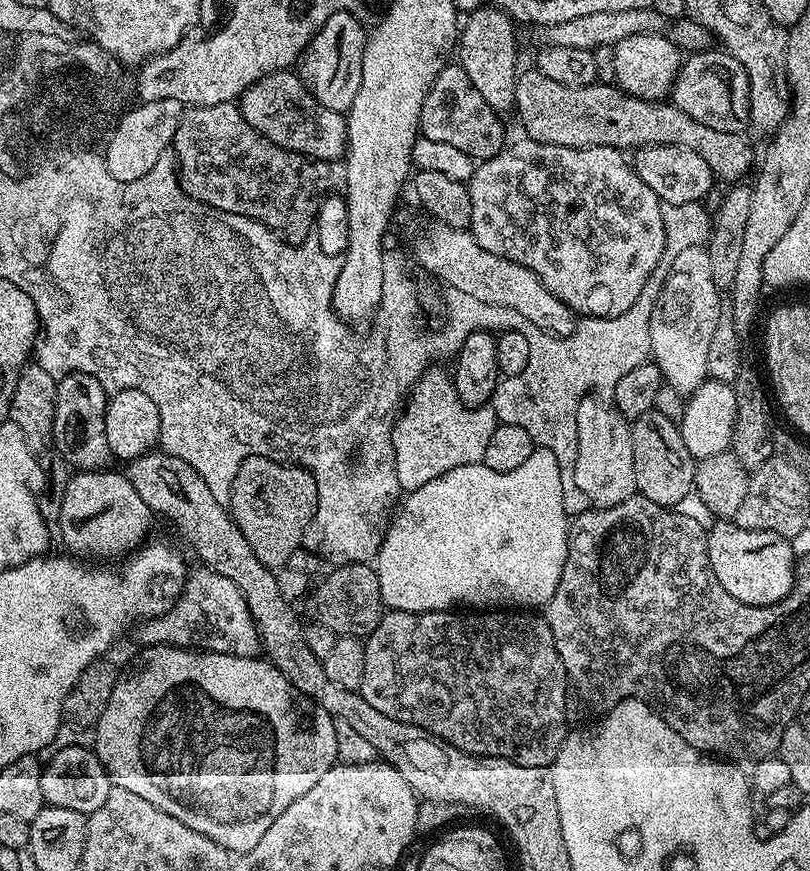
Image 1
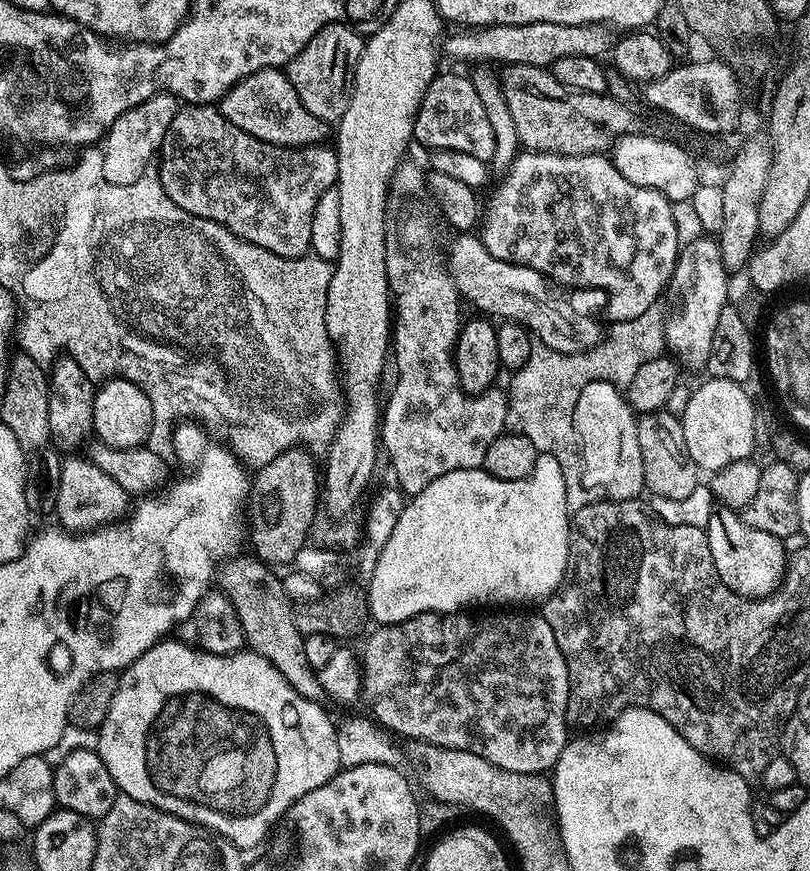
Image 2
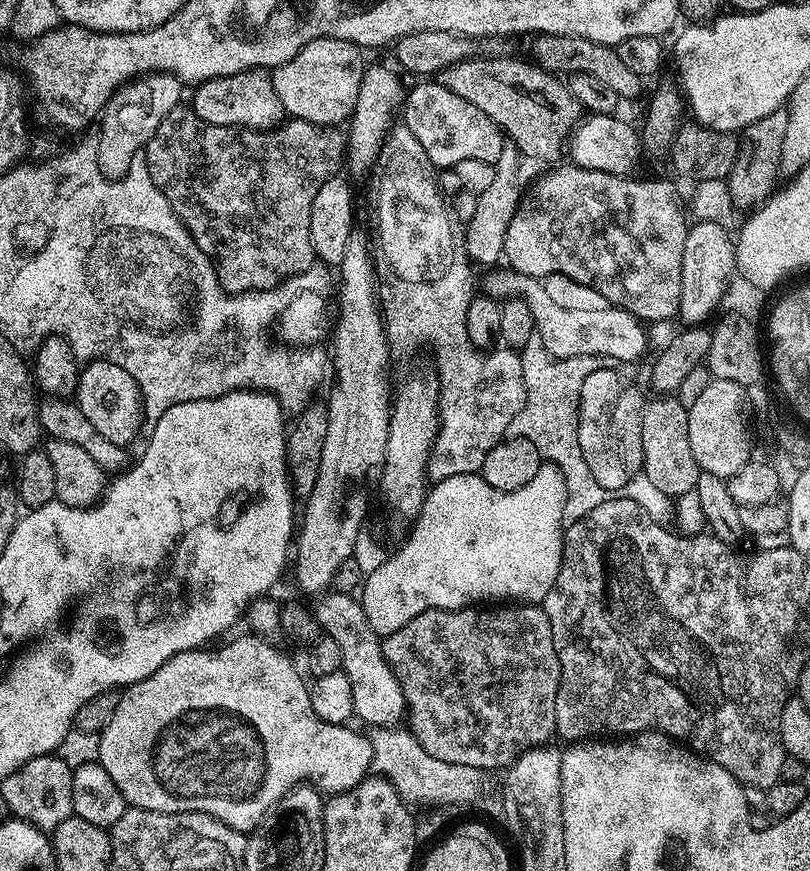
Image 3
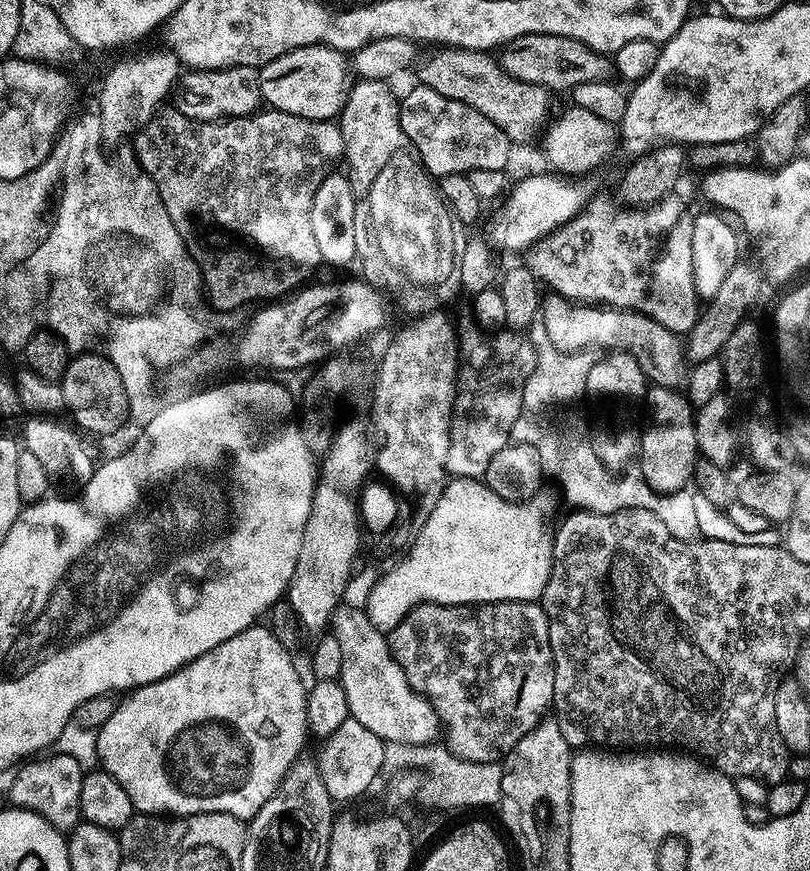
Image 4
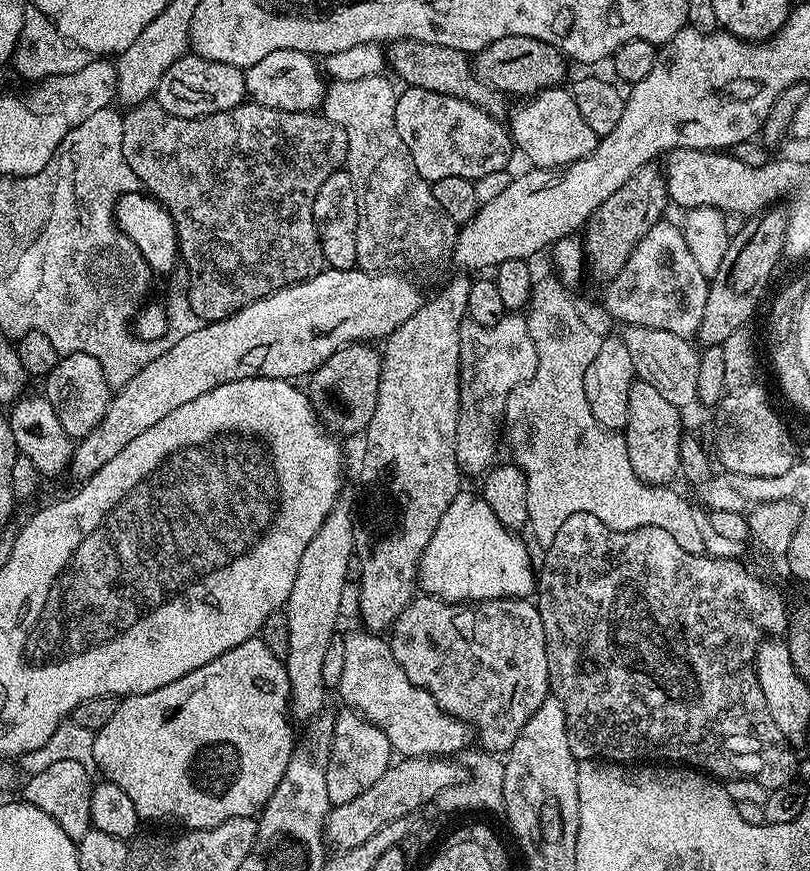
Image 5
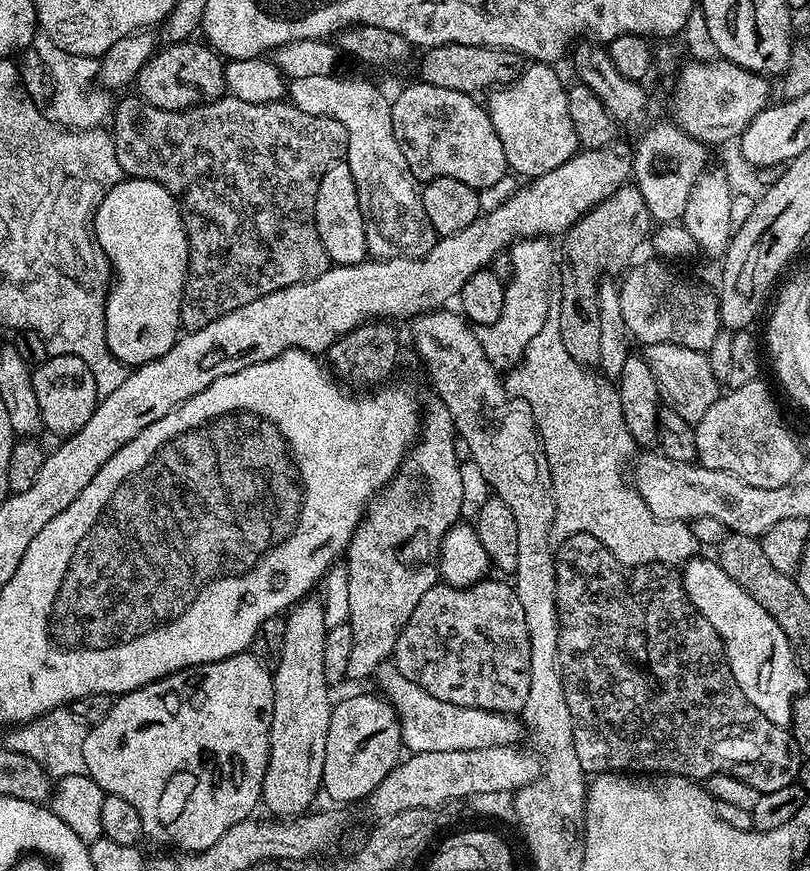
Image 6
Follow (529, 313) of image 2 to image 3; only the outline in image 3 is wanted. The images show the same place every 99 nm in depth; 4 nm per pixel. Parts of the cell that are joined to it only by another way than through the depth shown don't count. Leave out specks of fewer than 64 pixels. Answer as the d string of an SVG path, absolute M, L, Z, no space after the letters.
M496 266L484 276L483 291L497 301L504 302L509 298L522 298L530 308L535 324L535 335L542 338L542 346L552 356L558 360L574 358L575 356L603 356L609 361L612 360L636 360L644 352L644 346L648 340L644 334L645 325L632 316L624 308L615 306L600 306L604 308L567 308L564 304L559 304L546 289L541 281L535 276L527 276L521 272L513 272L507 266Z

